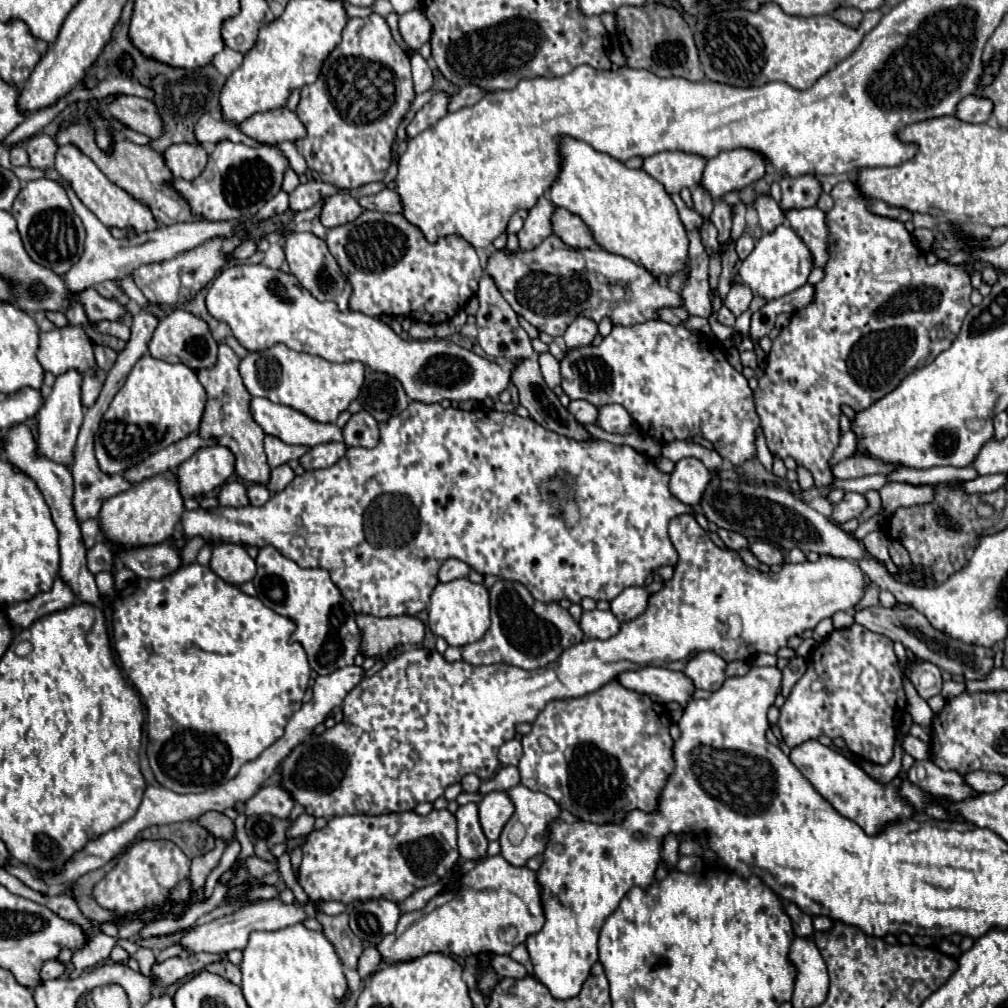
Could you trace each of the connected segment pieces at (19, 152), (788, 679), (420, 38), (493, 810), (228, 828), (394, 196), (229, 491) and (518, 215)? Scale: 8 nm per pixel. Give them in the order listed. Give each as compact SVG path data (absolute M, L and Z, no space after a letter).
M14 145L14 147L10 149L10 161L12 161L14 167L20 167L20 165L28 165L30 159L28 159L28 153L26 153L24 147Z
M794 657L782 670L782 695L788 697L794 684L804 675L807 670L807 660L803 657Z
M414 9L400 15L400 35L408 47L420 49L424 43L430 41L432 25L420 9Z
M500 791L500 793L488 793L482 797L482 801L478 803L480 807L480 825L482 831L486 835L488 841L496 841L506 825L506 821L512 817L514 813L514 805L510 801L510 797Z
M206 813L204 817L198 819L198 825L202 825L214 837L220 835L220 837L224 837L228 841L234 837L234 823L222 813Z
M384 189L372 197L362 197L360 205L364 209L372 211L382 211L382 213L402 213L402 201L400 195L392 189Z
M240 481L224 483L218 493L218 503L226 505L226 507L246 507L248 505L246 487Z
M516 211L516 213L510 217L510 221L508 221L506 233L508 233L508 235L510 235L510 233L518 233L518 231L522 229L522 225L524 225L526 215L528 215L528 211Z

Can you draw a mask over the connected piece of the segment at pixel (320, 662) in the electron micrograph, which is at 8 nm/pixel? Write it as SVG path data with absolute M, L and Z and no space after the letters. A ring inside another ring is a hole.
M266 545L256 557L258 571L252 579L258 599L272 611L290 617L296 623L292 635L294 641L302 643L306 649L310 667L318 675L328 675L336 669L354 663L360 645L360 631L354 621L356 613L344 601L342 593L332 583L326 569L302 569L292 559L286 559L276 547Z

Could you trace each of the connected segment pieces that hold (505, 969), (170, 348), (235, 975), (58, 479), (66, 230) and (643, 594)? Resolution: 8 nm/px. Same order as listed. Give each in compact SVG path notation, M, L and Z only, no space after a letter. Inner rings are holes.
M494 955L492 957L492 967L498 973L498 977L512 977L512 979L524 979L528 975L528 969L520 963L516 963L510 957L504 955Z
M172 309L166 317L160 319L150 343L148 343L148 353L156 359L168 361L168 363L184 363L190 369L204 369L204 367L212 367L216 363L216 355L218 355L218 345L214 341L214 337L208 331L208 325L194 317L192 313L184 311L184 309Z
M228 959L218 961L218 963L210 963L210 965L206 965L206 971L216 973L216 975L220 975L220 977L224 977L224 979L228 979L228 981L236 983L236 985L240 985L240 979L242 979L240 969L238 969L236 965L232 965Z
M24 423L20 425L14 425L10 427L4 435L4 453L8 457L8 461L12 465L16 465L20 471L28 473L40 487L50 511L52 511L52 519L60 531L60 575L64 577L64 581L72 587L72 591L76 593L78 601L84 601L84 603L90 603L90 605L100 605L100 595L98 595L98 589L96 589L96 583L94 583L94 575L88 571L86 567L86 549L84 549L84 543L82 543L82 533L80 533L80 523L76 521L76 515L72 513L72 475L70 475L70 469L52 461L52 459L46 459L46 457L38 457L36 455L36 439L30 431L30 427L26 427Z
M46 177L28 181L20 189L10 213L18 221L18 231L22 235L28 255L36 263L52 269L54 273L68 273L70 267L76 265L76 261L80 259L80 253L84 253L84 225L74 213L66 191L56 181L50 181Z
M626 587L616 599L610 601L610 611L618 621L636 619L648 605L648 591L644 587Z

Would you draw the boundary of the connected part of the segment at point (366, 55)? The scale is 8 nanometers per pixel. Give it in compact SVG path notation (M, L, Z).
M376 13L364 19L348 19L342 31L342 41L324 61L318 79L300 89L300 103L294 113L306 127L306 137L294 141L294 145L306 159L308 167L326 183L336 187L360 187L372 181L382 181L390 167L396 129L410 109L414 97L416 93L412 89L410 59L394 41L388 23Z

